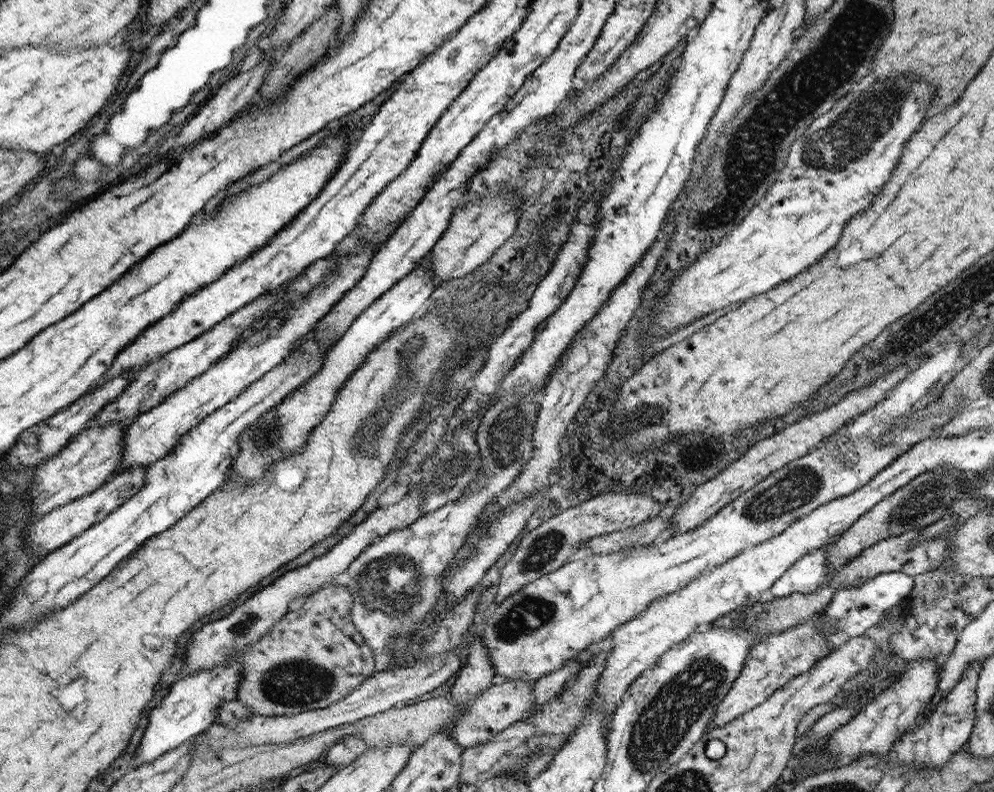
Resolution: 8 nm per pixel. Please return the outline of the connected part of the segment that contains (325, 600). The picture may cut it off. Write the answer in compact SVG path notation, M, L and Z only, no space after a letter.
M332 582L321 586L318 591L312 593L301 602L298 607L294 607L287 616L271 629L271 632L265 634L256 644L247 646L244 652L244 669L243 680L239 682L238 698L248 707L248 710L256 715L268 717L292 717L308 710L319 710L334 704L336 701L347 697L354 692L356 688L363 684L364 681L374 676L377 671L373 650L366 639L356 630L352 622L350 611L352 610L352 595L344 585Z

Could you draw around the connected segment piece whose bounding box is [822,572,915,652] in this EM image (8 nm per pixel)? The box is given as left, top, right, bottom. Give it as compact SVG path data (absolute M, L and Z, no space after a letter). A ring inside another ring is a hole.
M887 572L872 577L860 588L850 587L837 590L832 602L829 602L825 608L823 614L826 614L826 617L822 620L825 622L823 626L825 626L825 638L829 642L827 646L830 652L838 650L851 638L864 635L868 628L876 626L885 612L904 600L914 586L913 577L901 572Z

